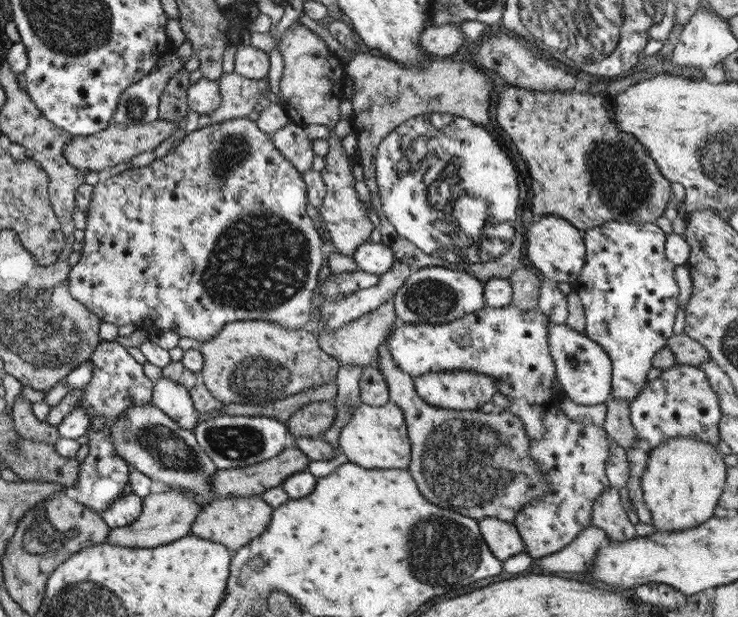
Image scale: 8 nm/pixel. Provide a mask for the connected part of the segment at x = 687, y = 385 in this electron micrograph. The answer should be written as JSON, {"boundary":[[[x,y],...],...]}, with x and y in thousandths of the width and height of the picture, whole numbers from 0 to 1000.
{"boundary":[[[915,592],[897,598],[893,609],[877,618],[860,647],[851,655],[852,681],[863,710],[877,728],[890,726],[896,716],[917,707],[947,710],[955,720],[972,724],[974,716],[974,647],[958,621],[953,600],[936,592]]]}

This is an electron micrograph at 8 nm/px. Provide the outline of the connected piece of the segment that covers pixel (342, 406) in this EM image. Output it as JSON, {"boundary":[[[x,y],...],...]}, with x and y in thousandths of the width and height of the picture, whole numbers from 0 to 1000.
{"boundary":[[[461,592],[457,601],[457,639],[451,648],[455,674],[436,707],[451,726],[453,739],[463,734],[458,721],[459,697],[478,673],[478,663],[488,655],[485,619],[492,598],[486,592]]]}

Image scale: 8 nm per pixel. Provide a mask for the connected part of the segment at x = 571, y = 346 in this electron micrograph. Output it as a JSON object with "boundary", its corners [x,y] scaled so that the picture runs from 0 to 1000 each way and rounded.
{"boundary":[[[740,522],[741,558],[744,574],[751,587],[752,611],[763,642],[787,658],[804,658],[818,653],[828,639],[828,587],[817,564],[806,559],[790,540],[779,538],[766,525]]]}

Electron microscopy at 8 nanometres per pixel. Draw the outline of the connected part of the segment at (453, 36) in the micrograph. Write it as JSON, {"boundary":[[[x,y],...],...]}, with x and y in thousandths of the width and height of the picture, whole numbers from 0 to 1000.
{"boundary":[[[625,36],[576,44],[568,53],[568,78],[592,92],[610,91],[614,84],[619,84],[619,79],[630,71],[627,55],[622,52],[622,41]]]}

